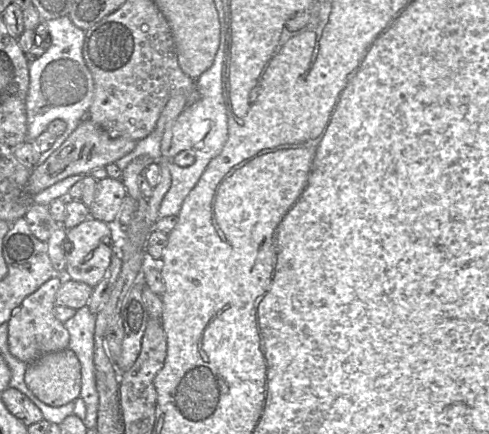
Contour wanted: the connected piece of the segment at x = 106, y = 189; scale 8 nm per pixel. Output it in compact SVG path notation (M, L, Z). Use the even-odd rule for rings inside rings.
M109 177L98 180L94 201L89 208L90 217L114 225L126 196L127 191L121 180Z

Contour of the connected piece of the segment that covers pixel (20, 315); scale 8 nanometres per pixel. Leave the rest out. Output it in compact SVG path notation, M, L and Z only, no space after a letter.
M58 276L50 278L36 292L24 299L8 321L9 351L18 360L30 364L45 354L68 348L69 333L53 313L56 293L64 279Z

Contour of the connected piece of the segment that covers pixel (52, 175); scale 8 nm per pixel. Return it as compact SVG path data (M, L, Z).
M87 116L81 120L62 146L43 164L32 169L28 190L36 195L52 185L74 175L89 175L98 168L105 168L133 151L137 141L125 137L111 137L108 132L92 122Z

